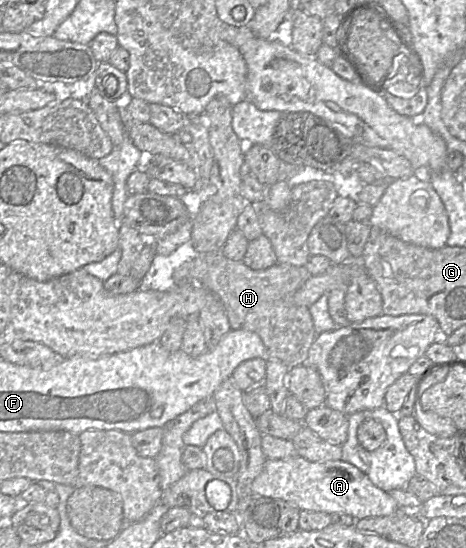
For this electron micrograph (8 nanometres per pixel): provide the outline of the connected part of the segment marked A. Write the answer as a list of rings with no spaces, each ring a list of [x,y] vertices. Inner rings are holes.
[[[300,456],[280,460],[267,459],[262,472],[252,483],[253,495],[261,495],[284,500],[299,510],[325,512],[330,515],[343,513],[360,520],[369,517],[382,517],[394,514],[400,509],[389,493],[376,487],[362,471],[343,460],[310,462]]]

